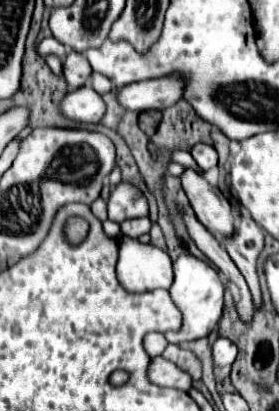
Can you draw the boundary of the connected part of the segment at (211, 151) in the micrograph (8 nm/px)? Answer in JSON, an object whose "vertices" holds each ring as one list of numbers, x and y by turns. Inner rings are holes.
{"vertices":[[195,144,191,148,191,156,195,158,195,162,199,164,199,168,203,172,217,166,217,152,215,152,215,148,211,144]]}

